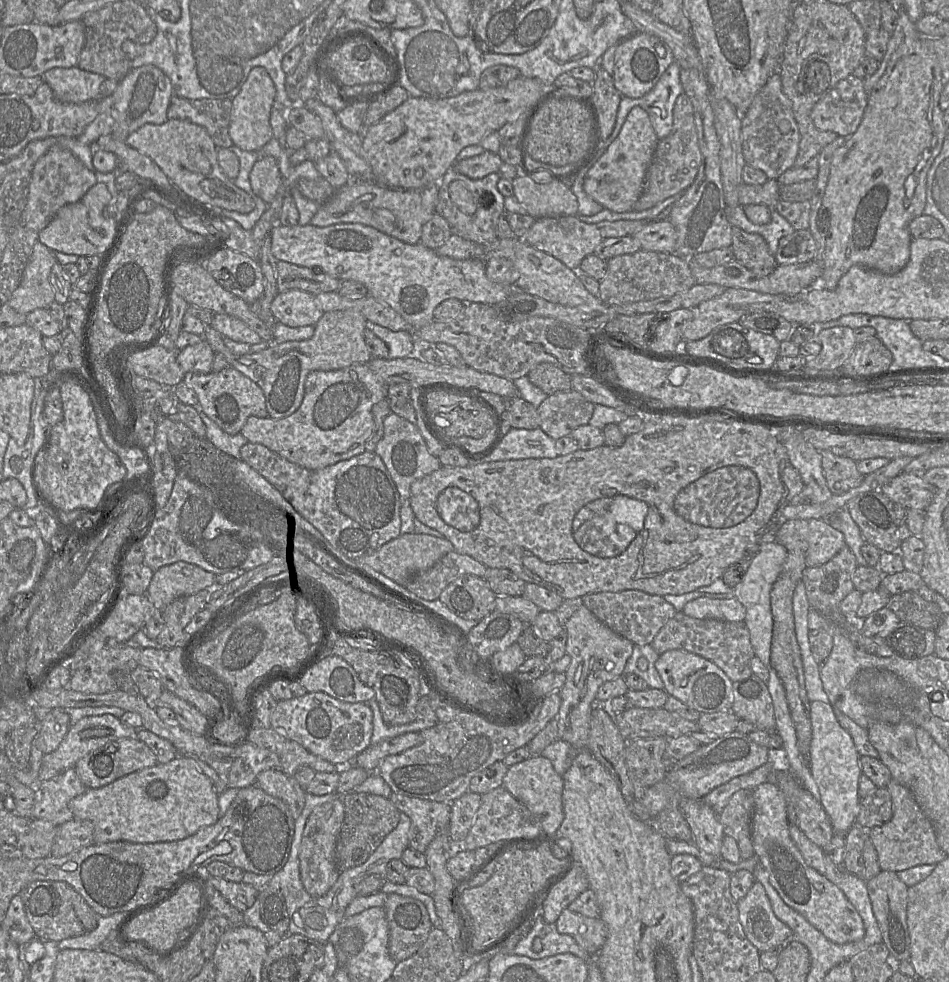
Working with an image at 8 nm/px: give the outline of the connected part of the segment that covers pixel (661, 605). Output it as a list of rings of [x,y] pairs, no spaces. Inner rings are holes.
[[[641,590],[620,592],[598,592],[582,597],[584,605],[615,633],[634,644],[650,644],[660,629],[670,620],[677,610],[663,596],[651,595]]]

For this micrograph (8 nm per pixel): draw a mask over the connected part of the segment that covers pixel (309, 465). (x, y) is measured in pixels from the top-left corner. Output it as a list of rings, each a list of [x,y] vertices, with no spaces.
[[[356,363],[338,370],[311,371],[305,380],[303,401],[294,413],[280,419],[250,416],[240,433],[248,442],[262,444],[292,463],[311,470],[321,469],[366,451],[366,441],[374,431],[372,408],[387,398],[387,386],[377,379],[367,363]]]

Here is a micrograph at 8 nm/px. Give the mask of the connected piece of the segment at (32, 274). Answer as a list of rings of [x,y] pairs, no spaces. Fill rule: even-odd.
[[[39,241],[35,243],[20,284],[6,302],[15,311],[27,315],[55,301],[50,283],[51,269],[57,262],[53,251]]]

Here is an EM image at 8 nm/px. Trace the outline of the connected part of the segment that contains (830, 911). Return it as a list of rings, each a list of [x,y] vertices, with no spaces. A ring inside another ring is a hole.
[[[765,782],[753,789],[754,811],[751,835],[755,856],[768,874],[781,899],[803,915],[827,939],[836,944],[860,941],[865,935],[863,920],[844,893],[829,879],[809,866],[789,834],[787,802],[777,785]]]

